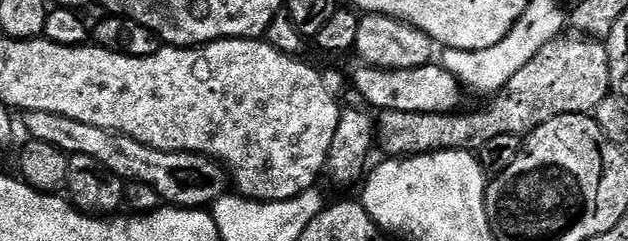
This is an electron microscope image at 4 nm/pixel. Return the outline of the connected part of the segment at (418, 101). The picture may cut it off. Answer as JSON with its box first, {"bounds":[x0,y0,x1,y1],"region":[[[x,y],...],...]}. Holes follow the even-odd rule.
{"bounds":[349,61,461,113],"region":[[[435,61],[423,67],[386,71],[380,67],[358,65],[349,71],[349,83],[365,102],[376,112],[396,111],[397,113],[445,113],[460,106],[461,88],[450,71]],[[371,106],[371,107],[370,107]]]}

